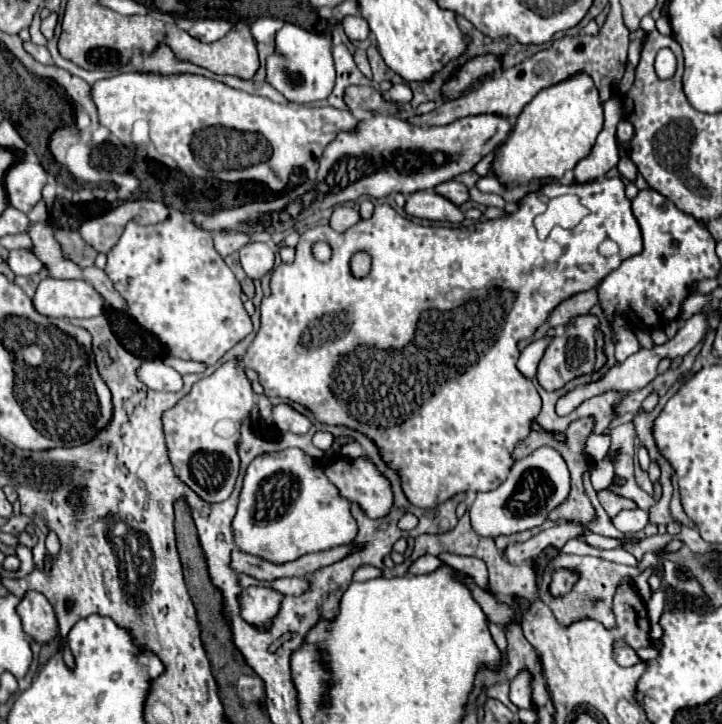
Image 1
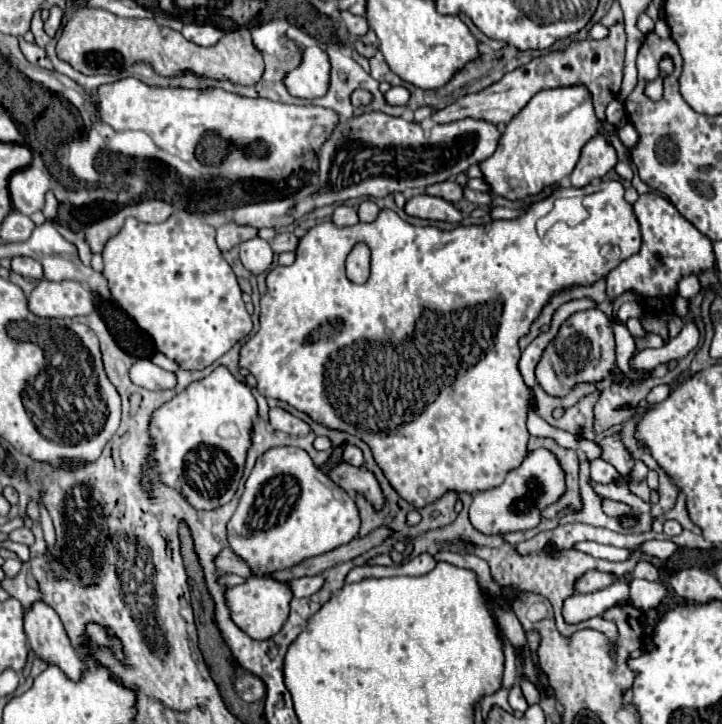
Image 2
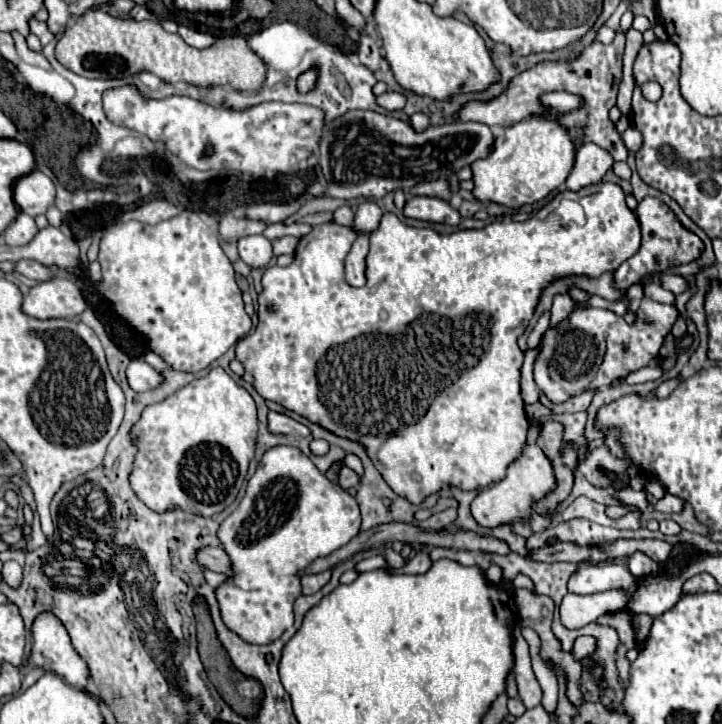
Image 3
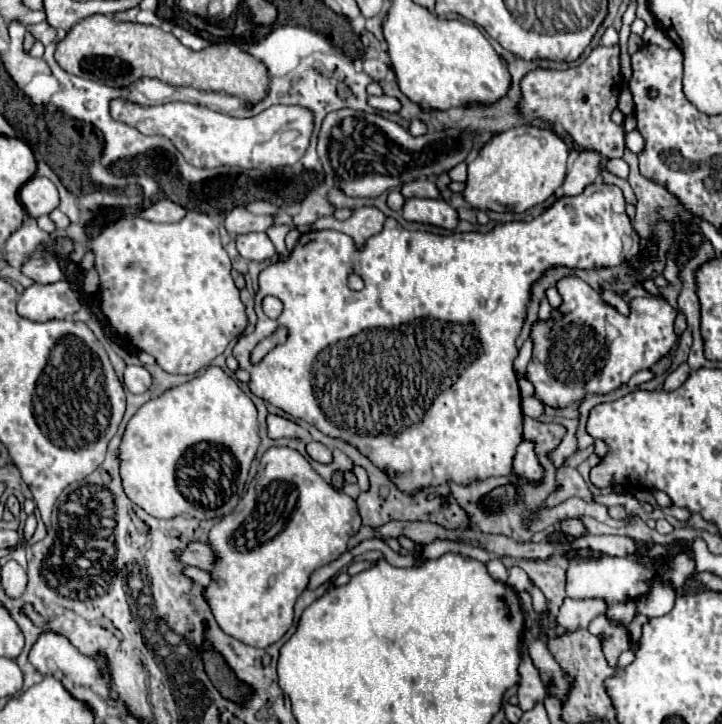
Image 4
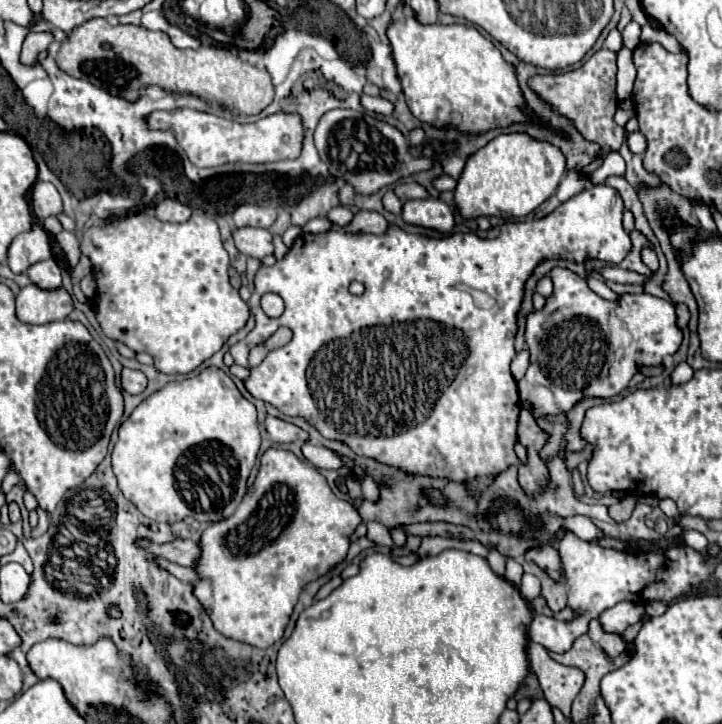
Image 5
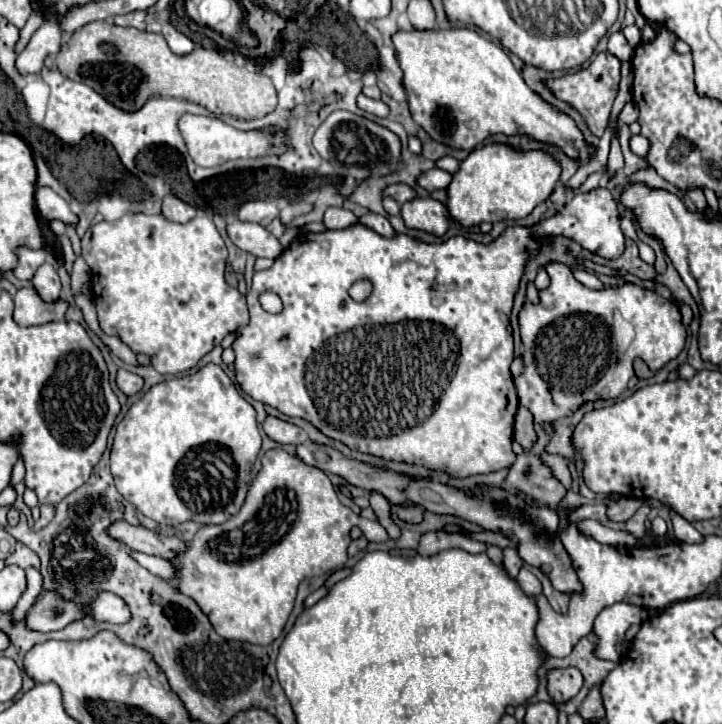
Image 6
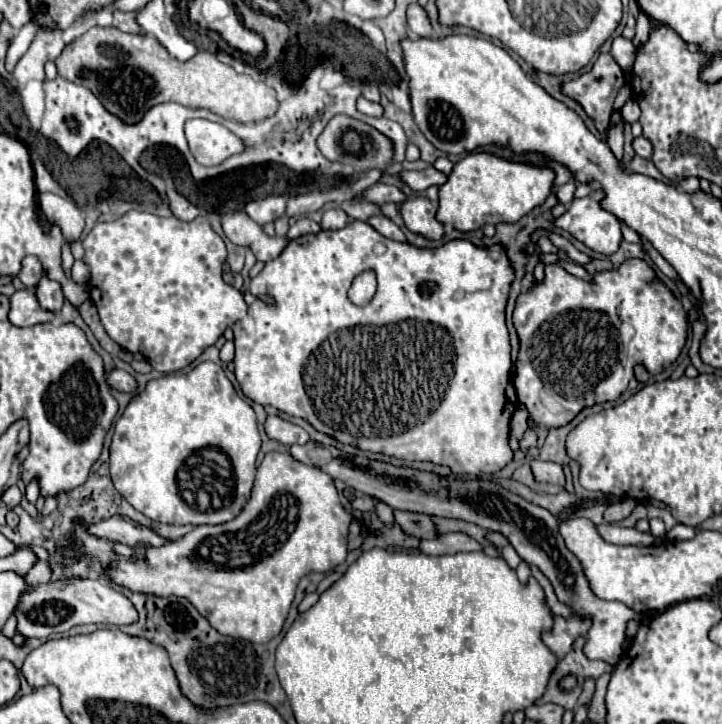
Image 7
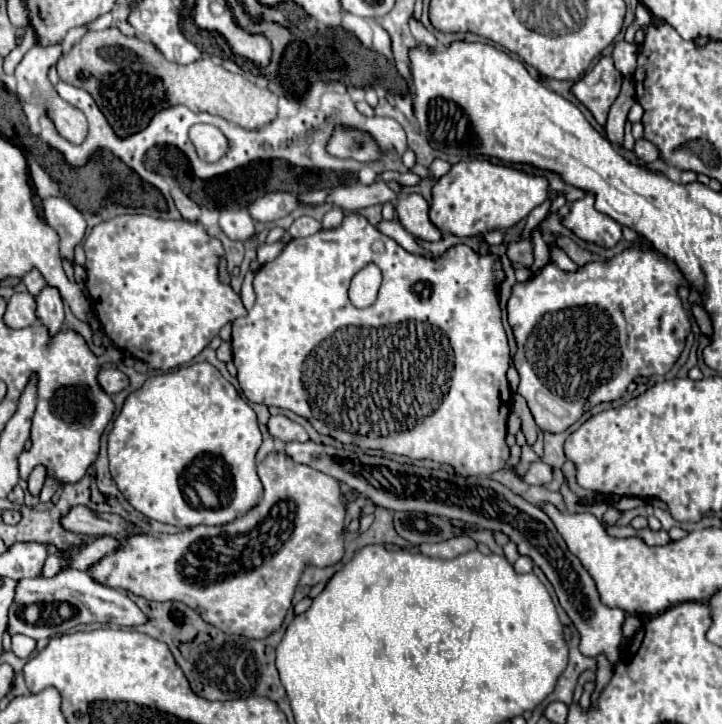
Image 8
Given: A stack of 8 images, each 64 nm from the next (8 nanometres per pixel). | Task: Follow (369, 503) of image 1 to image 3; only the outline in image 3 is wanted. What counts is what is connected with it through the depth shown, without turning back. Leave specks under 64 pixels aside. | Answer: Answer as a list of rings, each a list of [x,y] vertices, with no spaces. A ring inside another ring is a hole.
[[[342,466],[342,470],[340,470],[340,478],[338,478],[338,484],[342,486],[342,488],[350,488],[350,486],[356,486],[360,480],[358,480],[358,476],[354,474],[354,470],[350,470],[348,466]]]

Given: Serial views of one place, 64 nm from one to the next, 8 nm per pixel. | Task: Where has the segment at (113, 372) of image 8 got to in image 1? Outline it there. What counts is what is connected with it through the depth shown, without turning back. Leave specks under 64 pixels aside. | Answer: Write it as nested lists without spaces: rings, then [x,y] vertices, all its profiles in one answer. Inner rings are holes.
[[[144,360],[136,376],[140,382],[144,382],[152,390],[178,392],[182,388],[182,376],[174,368],[162,364],[160,360]]]

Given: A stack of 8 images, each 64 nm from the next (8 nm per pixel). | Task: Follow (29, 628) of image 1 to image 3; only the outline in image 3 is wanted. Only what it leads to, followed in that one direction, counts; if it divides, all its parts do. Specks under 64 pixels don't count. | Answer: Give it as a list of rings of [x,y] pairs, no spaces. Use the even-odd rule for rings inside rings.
[[[38,616],[36,618],[36,628],[32,628],[34,644],[32,644],[32,654],[30,660],[40,666],[46,672],[56,672],[64,682],[68,682],[72,688],[82,688],[88,690],[88,680],[90,680],[90,670],[88,664],[80,658],[80,654],[72,648],[68,632],[64,632],[64,626],[54,618],[54,616]]]

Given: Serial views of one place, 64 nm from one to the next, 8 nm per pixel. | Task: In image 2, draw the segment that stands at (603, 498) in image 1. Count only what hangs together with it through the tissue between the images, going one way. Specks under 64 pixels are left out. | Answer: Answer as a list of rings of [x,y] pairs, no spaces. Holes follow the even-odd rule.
[[[604,500],[604,502],[602,502],[602,508],[604,508],[604,512],[606,512],[608,516],[616,516],[616,518],[632,512],[630,506],[626,506],[626,504],[622,504],[622,502],[614,502],[614,500]]]

